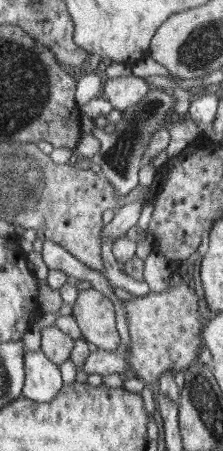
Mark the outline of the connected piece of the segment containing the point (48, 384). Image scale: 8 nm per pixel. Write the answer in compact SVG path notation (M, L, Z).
M25 351L25 380L22 397L35 402L49 402L62 389L60 368L52 363L42 351Z

